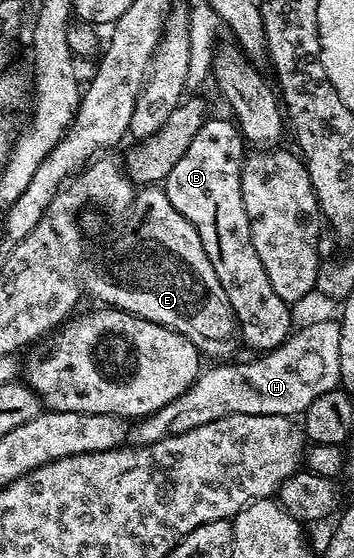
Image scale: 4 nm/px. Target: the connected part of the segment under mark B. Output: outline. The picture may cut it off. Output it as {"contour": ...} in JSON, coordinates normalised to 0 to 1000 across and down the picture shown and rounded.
{"contour":[[[588,213],[568,235],[545,242],[534,271],[523,271],[489,306],[477,306],[466,337],[477,364],[489,364],[489,371],[556,407],[556,421],[568,421],[568,443],[579,443],[579,457],[590,457],[590,471],[602,471],[602,486],[613,486],[636,529],[647,529],[684,616],[720,625],[709,629],[751,629],[808,611],[828,581],[814,541],[771,522],[771,507],[760,507],[760,493],[749,493],[749,478],[737,478],[737,464],[726,464],[715,443],[692,364],[681,364],[692,254],[661,215],[638,215]]]}

